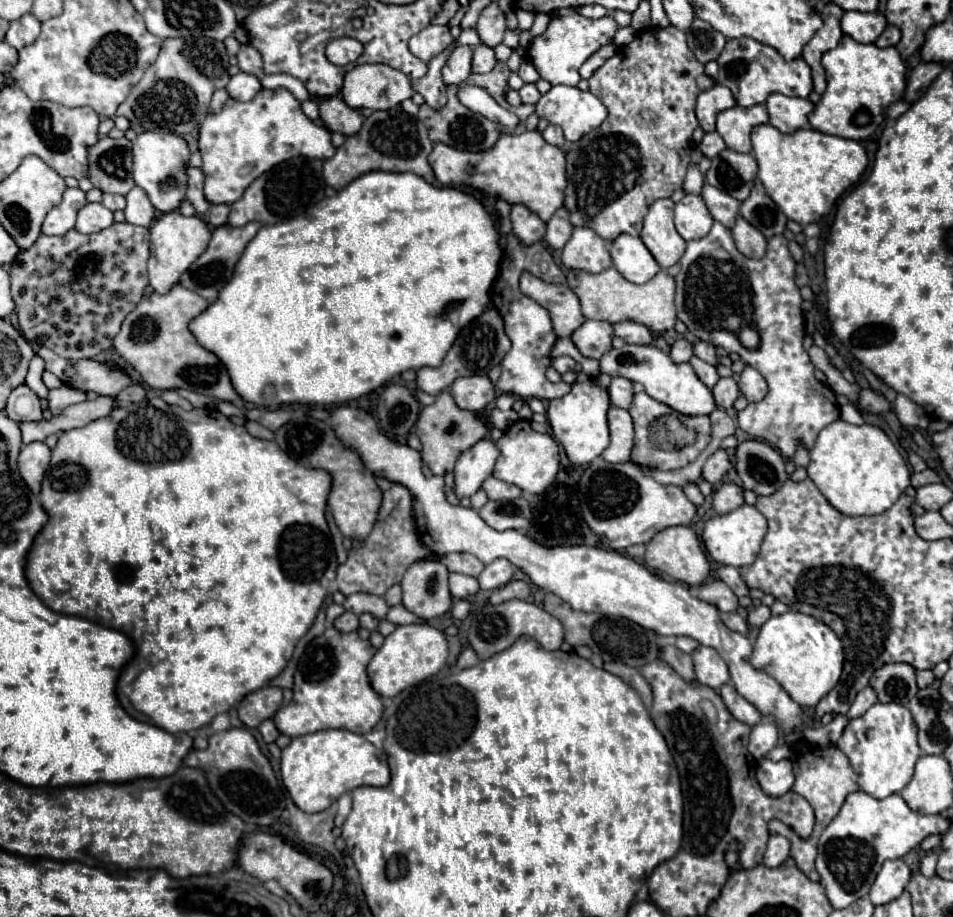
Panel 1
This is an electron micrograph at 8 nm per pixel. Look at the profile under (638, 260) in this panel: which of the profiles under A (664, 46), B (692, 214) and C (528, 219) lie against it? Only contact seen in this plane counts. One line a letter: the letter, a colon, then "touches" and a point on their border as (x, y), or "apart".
A: touches (624, 233)
B: apart
C: apart

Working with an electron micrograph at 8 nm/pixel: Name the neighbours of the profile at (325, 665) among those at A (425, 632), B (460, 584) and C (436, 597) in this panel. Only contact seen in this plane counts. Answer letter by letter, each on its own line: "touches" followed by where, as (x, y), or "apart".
A: touches (369, 677)
B: apart
C: apart

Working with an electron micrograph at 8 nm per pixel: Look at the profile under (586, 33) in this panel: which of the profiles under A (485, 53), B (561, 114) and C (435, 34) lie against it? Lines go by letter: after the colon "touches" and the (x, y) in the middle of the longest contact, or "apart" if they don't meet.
A: apart
B: touches (565, 85)
C: apart

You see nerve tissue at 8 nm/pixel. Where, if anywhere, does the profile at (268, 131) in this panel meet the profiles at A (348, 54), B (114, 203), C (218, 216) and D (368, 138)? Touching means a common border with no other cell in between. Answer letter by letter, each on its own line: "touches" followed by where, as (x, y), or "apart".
A: apart
B: apart
C: touches (220, 203)
D: touches (331, 156)

